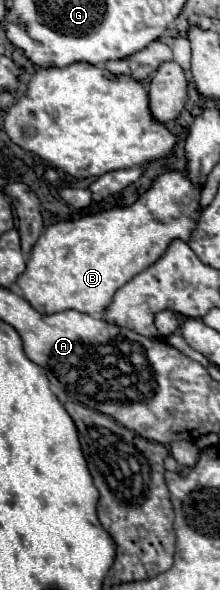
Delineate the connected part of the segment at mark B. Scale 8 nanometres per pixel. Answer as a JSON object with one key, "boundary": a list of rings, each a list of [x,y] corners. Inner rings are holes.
{"boundary":[[[168,172],[158,176],[154,186],[128,208],[110,208],[48,226],[32,246],[26,270],[16,280],[22,296],[40,314],[76,310],[102,316],[116,290],[154,264],[172,240],[188,242],[200,218],[198,200],[200,188],[188,180],[186,172]]]}

